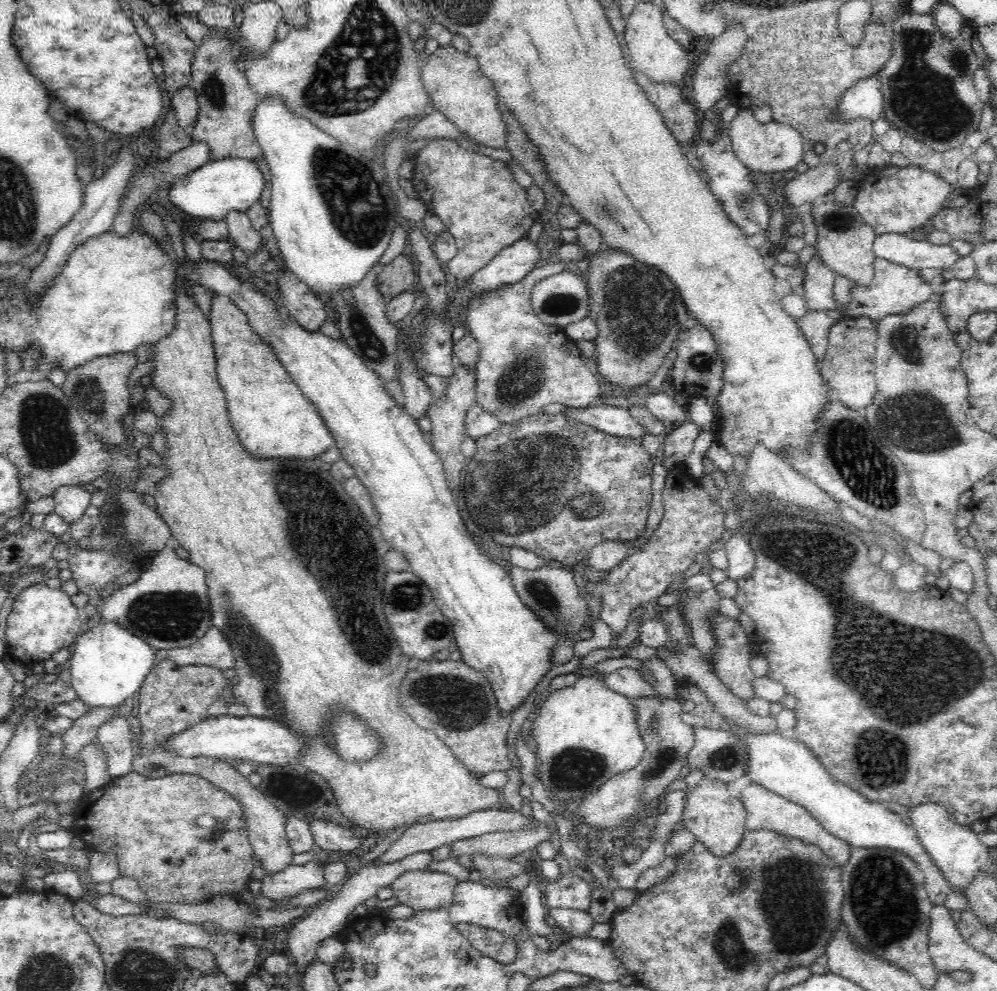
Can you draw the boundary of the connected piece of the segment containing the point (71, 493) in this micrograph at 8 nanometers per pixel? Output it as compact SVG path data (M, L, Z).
M62 486L53 492L56 514L62 517L66 523L74 526L76 521L91 506L92 494L84 488L76 486Z

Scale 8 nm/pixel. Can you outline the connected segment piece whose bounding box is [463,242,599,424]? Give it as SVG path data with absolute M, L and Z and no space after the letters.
M576 242L562 243L558 250L558 261L548 265L545 270L536 271L530 277L514 284L498 286L496 290L476 292L475 297L471 297L464 308L466 313L463 322L479 344L479 359L474 370L478 375L475 404L492 413L502 423L517 423L521 418L538 413L546 404L563 404L574 408L590 407L590 402L596 400L599 393L598 379L586 368L576 342L563 337L563 327L542 322L530 305L536 283L540 282L540 279L564 272L572 261L576 261L580 252Z

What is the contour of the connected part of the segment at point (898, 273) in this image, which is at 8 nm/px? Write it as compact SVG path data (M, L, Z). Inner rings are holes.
M876 258L871 285L867 289L853 286L850 291L851 301L843 311L848 317L865 316L878 322L888 315L908 313L912 307L928 302L932 296L930 283L921 277L918 269L910 269L883 258Z

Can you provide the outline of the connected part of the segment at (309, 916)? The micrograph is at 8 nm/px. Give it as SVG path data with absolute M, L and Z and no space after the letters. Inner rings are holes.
M431 851L416 852L396 862L379 862L374 860L368 865L363 866L357 873L354 873L348 880L342 882L336 887L333 894L320 902L313 908L309 909L306 914L300 918L300 921L288 931L288 946L296 966L298 967L298 975L303 972L317 957L316 952L322 939L328 936L337 935L348 923L348 916L359 904L370 896L374 896L381 888L390 887L391 884L406 871L426 871L430 863L434 862L434 855Z

